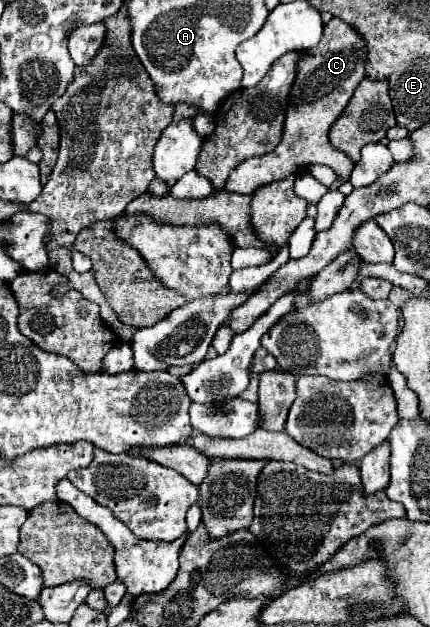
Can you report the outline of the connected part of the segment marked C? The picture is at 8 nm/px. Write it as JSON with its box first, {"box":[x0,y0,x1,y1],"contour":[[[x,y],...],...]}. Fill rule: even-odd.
{"box":[224,17,366,193],"contour":[[[332,17],[330,23],[324,25],[320,43],[308,51],[302,51],[300,59],[296,61],[296,77],[290,89],[282,141],[270,155],[246,159],[236,169],[232,169],[224,189],[232,193],[254,193],[268,183],[302,173],[302,169],[308,171],[312,165],[326,165],[336,173],[338,181],[348,181],[354,163],[348,159],[348,155],[336,151],[330,145],[328,129],[348,105],[356,85],[364,79],[364,63],[366,51],[364,43],[360,43],[360,35],[356,35],[356,31],[352,31],[352,27],[348,27],[342,19]]]}

